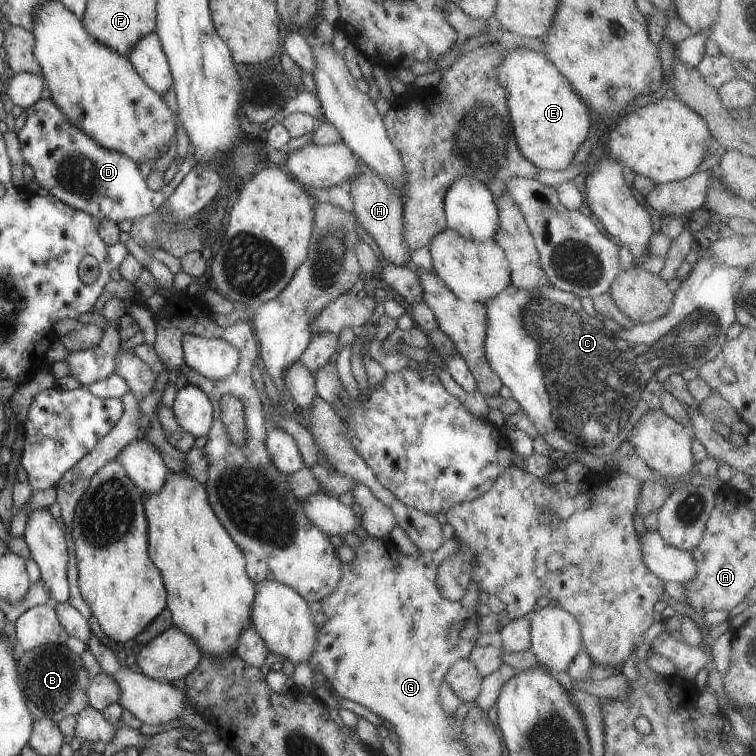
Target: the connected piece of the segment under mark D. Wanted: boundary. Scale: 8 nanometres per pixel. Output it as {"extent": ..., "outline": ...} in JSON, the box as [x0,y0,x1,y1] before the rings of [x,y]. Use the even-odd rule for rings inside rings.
{"extent":[17,98,196,223],"outline":[[[40,98],[25,110],[27,119],[17,132],[17,137],[22,156],[32,166],[39,186],[64,204],[92,215],[97,222],[106,218],[119,223],[150,215],[174,192],[196,164],[194,156],[189,152],[171,171],[165,184],[159,190],[152,190],[148,188],[138,162],[126,154],[102,148],[96,140],[92,140],[92,136],[74,126],[52,98]]]}

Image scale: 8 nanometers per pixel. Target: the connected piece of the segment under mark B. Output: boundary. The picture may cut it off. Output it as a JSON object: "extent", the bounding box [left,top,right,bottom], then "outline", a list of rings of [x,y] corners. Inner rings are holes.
{"extent":[18,644,92,722],"outline":[[[44,644],[36,650],[21,652],[18,659],[18,676],[25,693],[26,706],[34,719],[49,718],[58,722],[66,716],[77,715],[88,706],[86,690],[92,677],[84,668],[80,655],[68,649],[66,644]]]}

